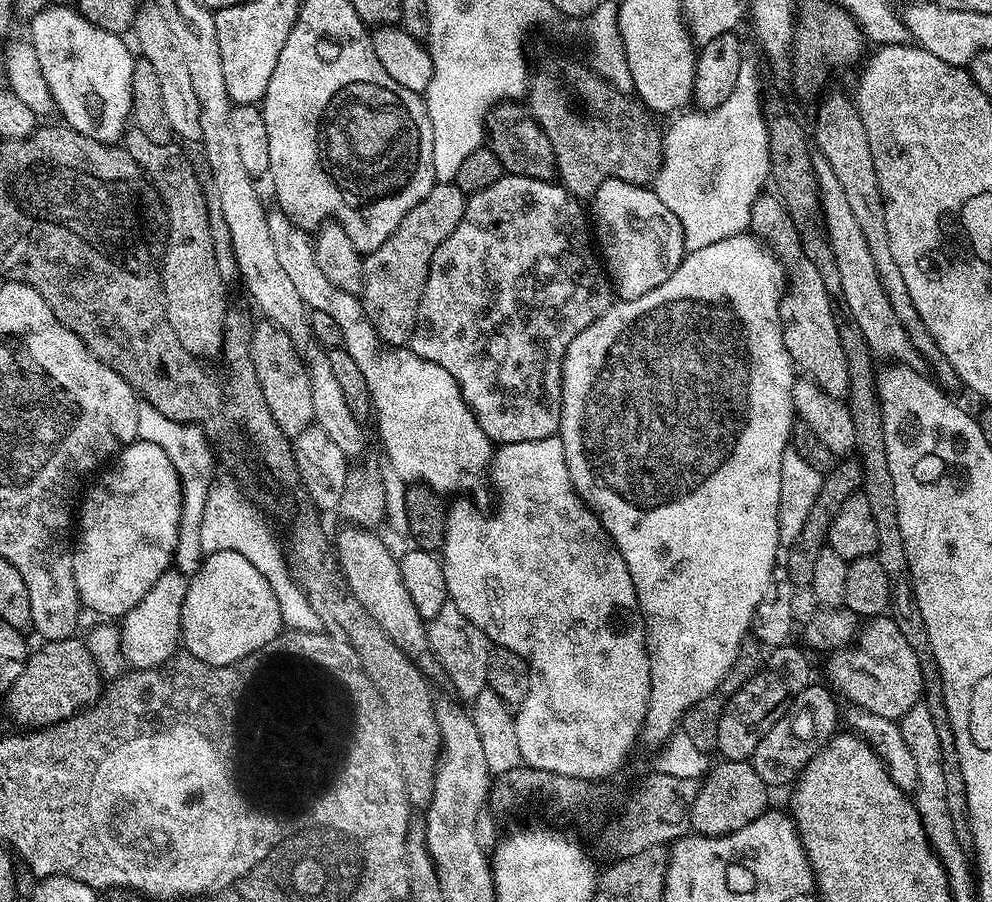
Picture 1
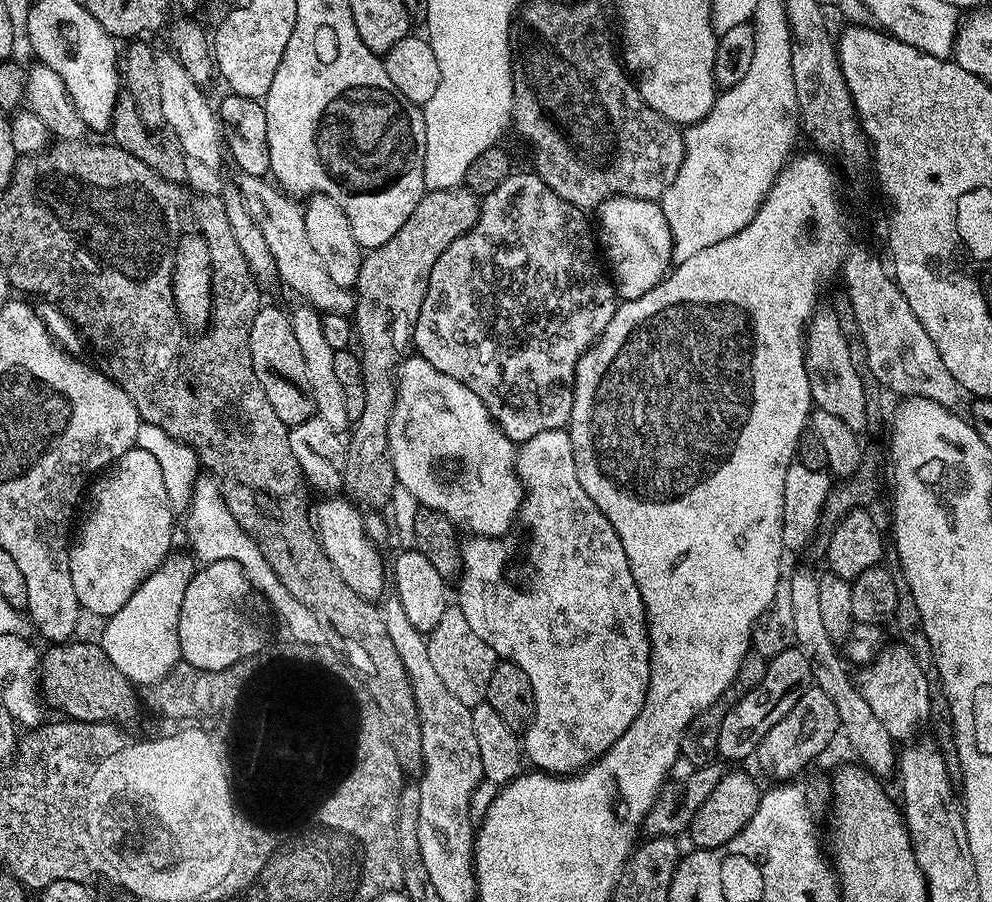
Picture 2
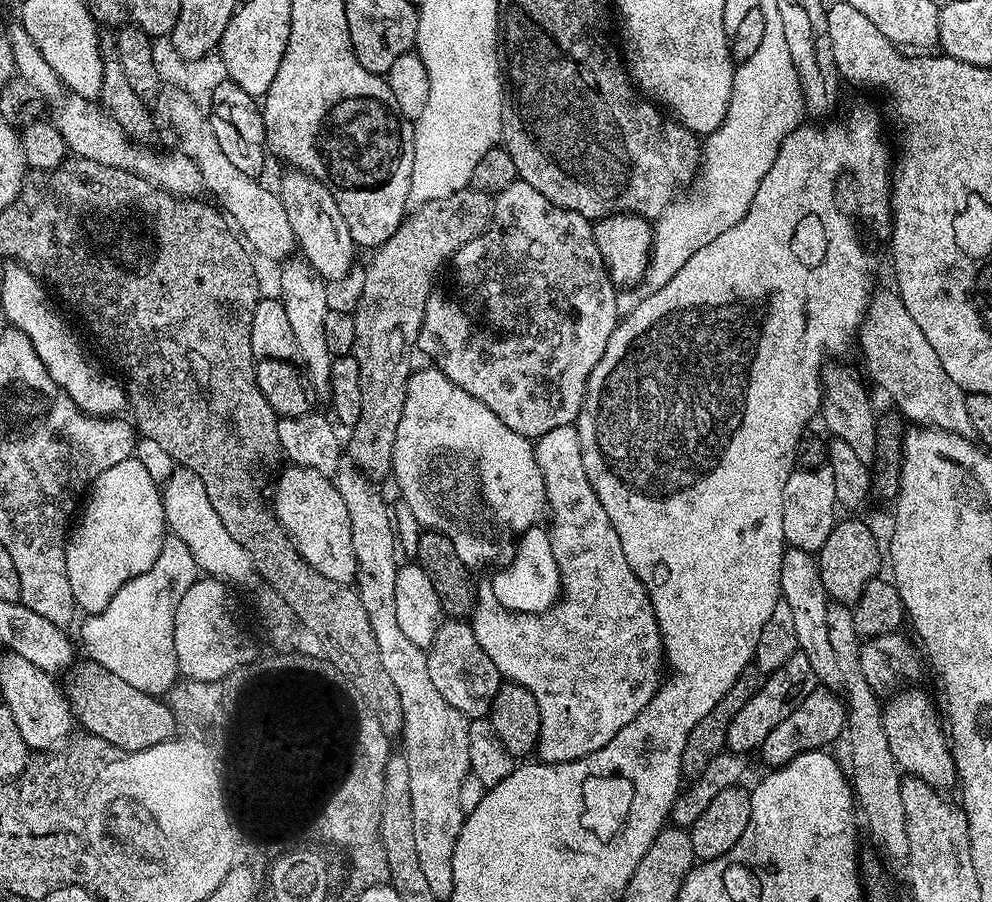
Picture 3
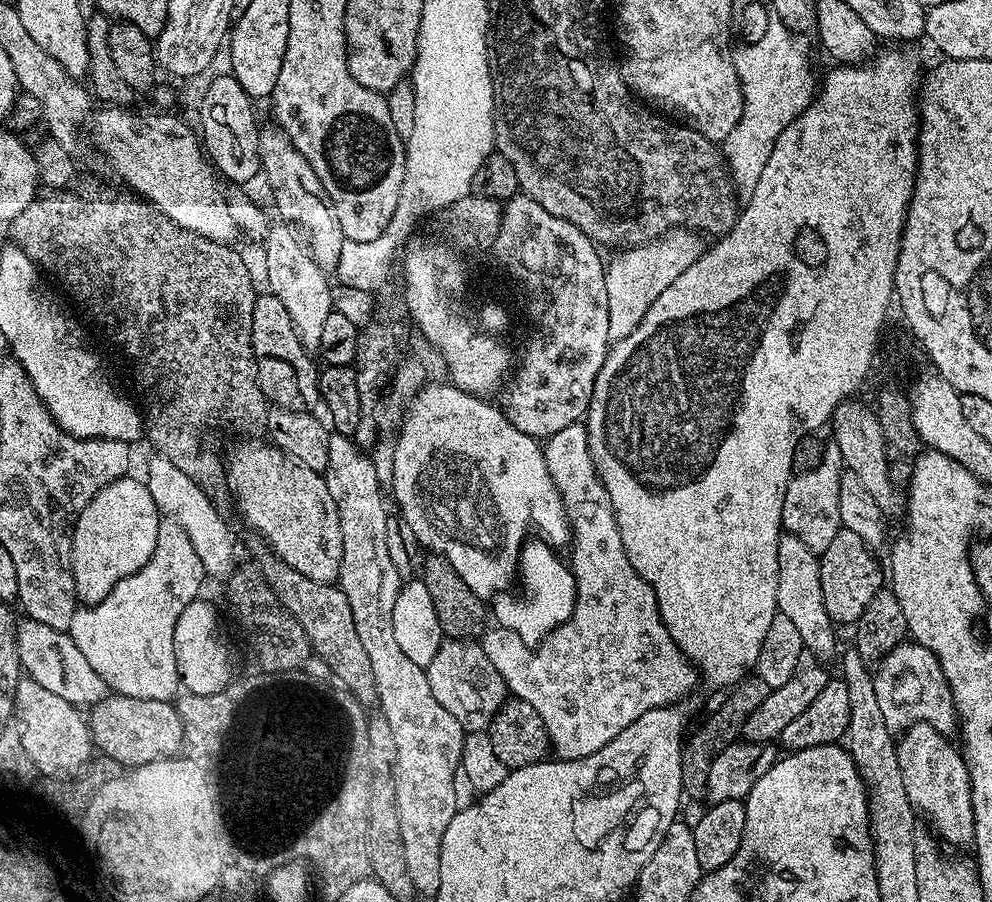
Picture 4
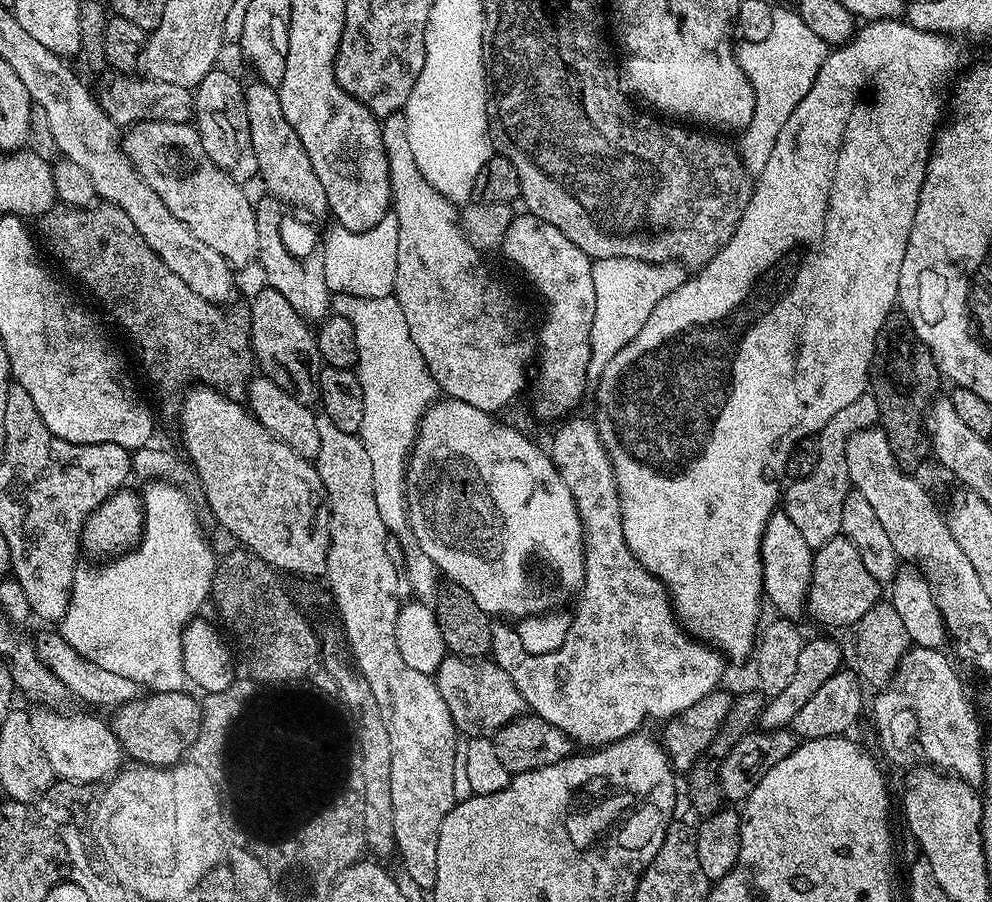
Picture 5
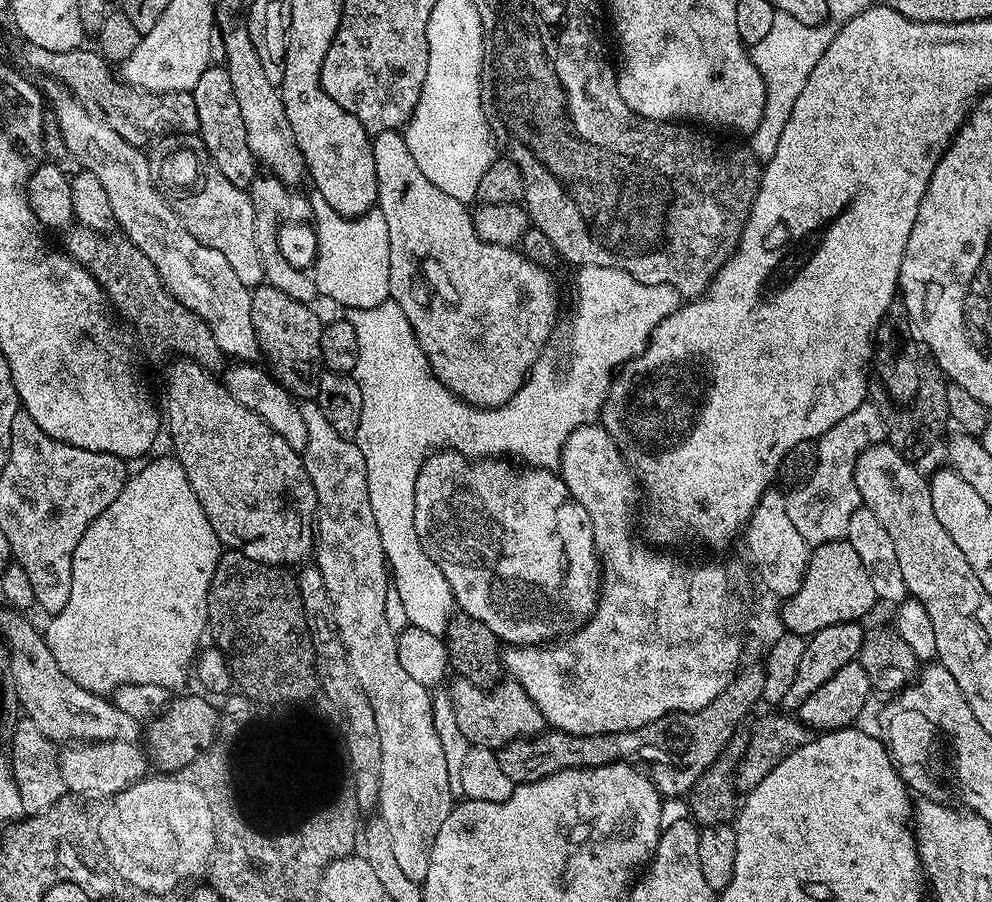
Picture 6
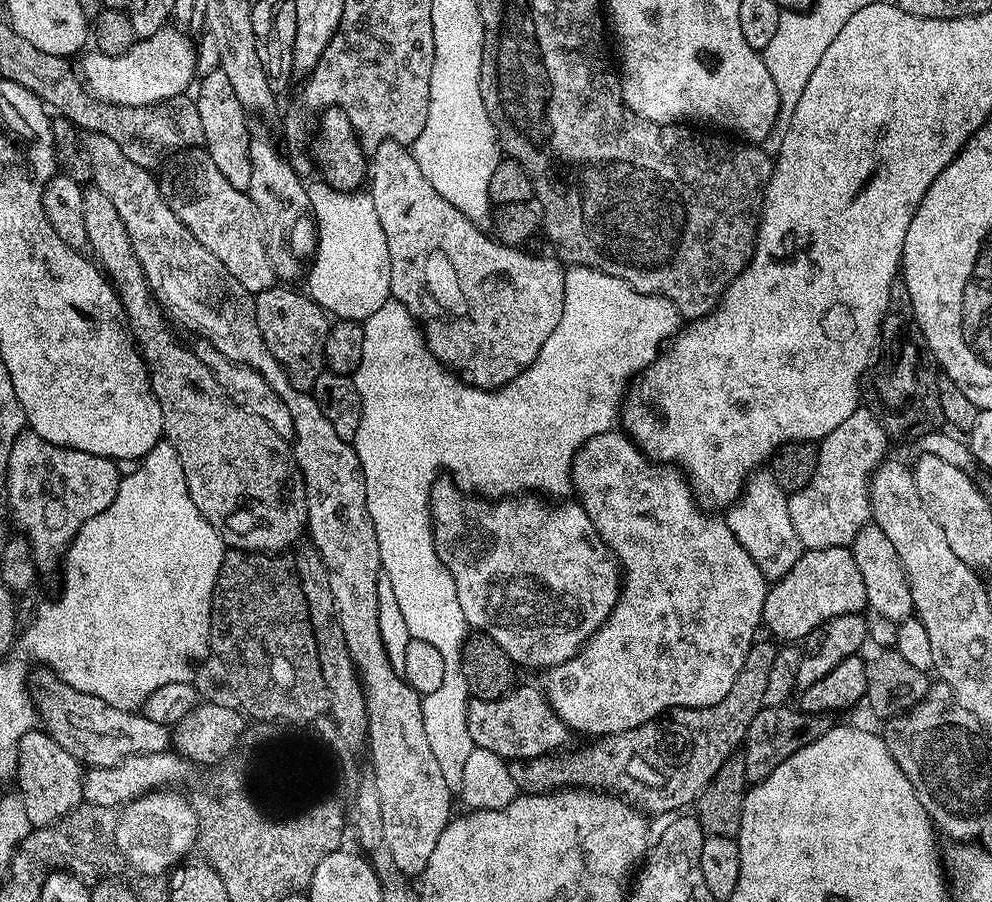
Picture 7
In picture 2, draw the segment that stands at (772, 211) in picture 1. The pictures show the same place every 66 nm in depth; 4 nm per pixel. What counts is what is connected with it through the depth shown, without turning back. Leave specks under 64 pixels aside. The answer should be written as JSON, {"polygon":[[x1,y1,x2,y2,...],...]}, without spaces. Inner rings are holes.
{"polygon":[[817,310,812,313,812,319,806,325,804,361,813,405,819,411,834,414,834,418,846,422,846,426,850,426,852,432,863,433,863,428,869,427,869,398,864,393,864,376,861,369,856,368,850,358,848,338,844,335,835,311]]}

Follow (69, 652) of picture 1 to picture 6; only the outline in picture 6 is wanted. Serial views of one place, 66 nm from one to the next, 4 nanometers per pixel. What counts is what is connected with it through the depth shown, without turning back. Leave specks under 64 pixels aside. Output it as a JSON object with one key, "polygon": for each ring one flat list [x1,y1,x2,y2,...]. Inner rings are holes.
{"polygon":[[203,695,200,696,180,696,171,701,168,707,165,708,162,716,157,716,155,720,151,721,146,728,146,736,148,732,148,744,146,743,146,752,150,757,151,763,156,764,161,773,167,774,170,772,178,772,181,768,190,766,190,762,194,762,200,757,203,752,208,751,213,744,216,743,218,729,220,727,220,716,218,715,218,708,215,708,208,699]]}

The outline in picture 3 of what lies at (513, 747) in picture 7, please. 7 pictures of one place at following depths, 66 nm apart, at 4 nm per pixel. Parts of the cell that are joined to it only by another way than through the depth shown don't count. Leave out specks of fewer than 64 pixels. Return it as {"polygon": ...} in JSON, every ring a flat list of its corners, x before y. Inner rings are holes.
{"polygon":[[460,618,443,621,431,647,427,649,430,679,438,689,438,694,454,706,462,715,469,718,484,718,489,715,492,699,502,683,500,671,490,662,490,654,478,646,471,623]]}

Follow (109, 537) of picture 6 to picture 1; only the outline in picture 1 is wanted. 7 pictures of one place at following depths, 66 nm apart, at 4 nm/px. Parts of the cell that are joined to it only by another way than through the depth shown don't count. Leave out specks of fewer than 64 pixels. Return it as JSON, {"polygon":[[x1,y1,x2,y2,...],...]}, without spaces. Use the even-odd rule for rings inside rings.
{"polygon":[[169,570,154,582,154,586,122,617,119,625,120,650,125,661,128,660,133,669,158,668,167,660,177,655,181,647,180,619,182,618,182,602,186,598,189,577,177,570]]}

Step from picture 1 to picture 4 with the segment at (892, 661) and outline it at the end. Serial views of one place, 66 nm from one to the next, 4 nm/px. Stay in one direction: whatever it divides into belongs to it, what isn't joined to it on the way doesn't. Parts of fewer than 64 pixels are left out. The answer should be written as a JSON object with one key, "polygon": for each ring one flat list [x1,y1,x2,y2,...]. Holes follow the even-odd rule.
{"polygon":[[911,724,896,740,898,766,912,807,936,827,935,835,945,845,972,844,974,838,974,806,970,790,970,774,961,749,954,748,945,733,929,724]]}

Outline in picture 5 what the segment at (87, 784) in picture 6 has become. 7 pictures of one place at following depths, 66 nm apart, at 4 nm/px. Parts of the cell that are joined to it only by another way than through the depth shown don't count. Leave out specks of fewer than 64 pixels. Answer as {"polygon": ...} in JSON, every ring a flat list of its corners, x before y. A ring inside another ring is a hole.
{"polygon":[[36,710,40,712,33,711,31,713,32,717,32,736,36,739,36,744,42,750,42,754,46,754,46,762,50,762,50,766,52,767,52,775,53,777,59,778,61,780,68,780,74,783,82,783,82,784,98,784,104,781,107,781,109,778,117,775,121,771,122,763,120,764,120,760,123,761,125,759,125,754,123,748,120,747,120,743,118,742,118,738,114,733,112,733,111,727,107,723,104,724,100,720,71,720,68,716,59,716,59,711,56,710]]}

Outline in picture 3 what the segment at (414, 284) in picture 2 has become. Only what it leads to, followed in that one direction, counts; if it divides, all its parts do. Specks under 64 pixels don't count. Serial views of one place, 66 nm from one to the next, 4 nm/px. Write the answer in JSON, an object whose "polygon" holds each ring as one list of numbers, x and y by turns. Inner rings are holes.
{"polygon":[[471,186,463,188,462,190,458,190,454,194,450,194,446,198,434,198,434,202,426,202,425,204,419,205,415,210,409,211,407,215,404,217,404,221,401,222,401,224,398,226,398,230,394,230,394,234,390,234,390,238,388,241,385,242,385,244,381,244,379,248,375,249,371,253,372,261,368,264,368,269,364,272,364,285,360,288,360,301,357,302,356,308,354,307,354,346,351,350,351,355,355,356,356,361,358,362,358,374,362,378,362,414,360,417,358,417,358,422,355,424,354,427,350,429,350,431,347,433,346,436,346,456,348,459,348,456,350,459,351,467,357,468,357,470,362,473,363,476,367,476,369,480,373,482,381,482,380,480,388,480,389,477,392,475,392,455,394,454,394,434,398,430,398,422,402,418,402,406,406,402,406,386,408,385,408,377,412,375,414,371,414,363,412,364,411,356,412,356,412,348,414,352,414,345,419,341,420,339,420,327,422,326,422,322,424,321,424,311,426,310,426,302,428,301,429,296,432,295,434,291,434,285,432,285,432,279,436,276,436,271,439,270,440,267,447,265,449,263,449,260,451,257,456,255,456,251,459,250,462,246,466,246,466,242,470,242,474,238,478,238,480,235,483,234,483,232,488,228,488,224,490,221,492,221,492,202,493,197,490,197,486,195,484,192,479,192,476,188,473,188]]}

